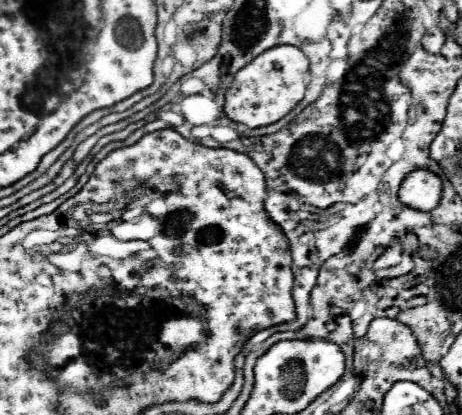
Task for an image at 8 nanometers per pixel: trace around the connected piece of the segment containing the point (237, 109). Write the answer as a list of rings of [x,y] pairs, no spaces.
[[[276,45],[262,55],[258,55],[248,67],[242,67],[226,93],[226,115],[244,123],[246,127],[262,127],[276,123],[286,113],[290,113],[304,97],[308,83],[308,57],[302,49],[294,45]]]

